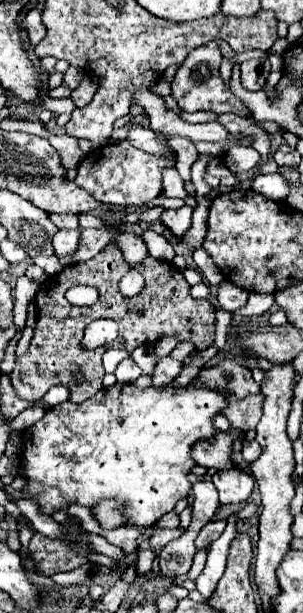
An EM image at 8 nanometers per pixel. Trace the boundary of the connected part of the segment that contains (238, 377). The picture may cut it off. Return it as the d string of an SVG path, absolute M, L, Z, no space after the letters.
M224 357L212 367L202 367L198 377L196 377L196 383L202 387L218 391L226 399L226 407L222 409L222 415L230 421L230 425L234 429L248 431L248 429L254 429L256 423L260 421L260 407L262 407L264 395L260 395L260 385L254 381L252 371L246 365L238 363L236 359Z

